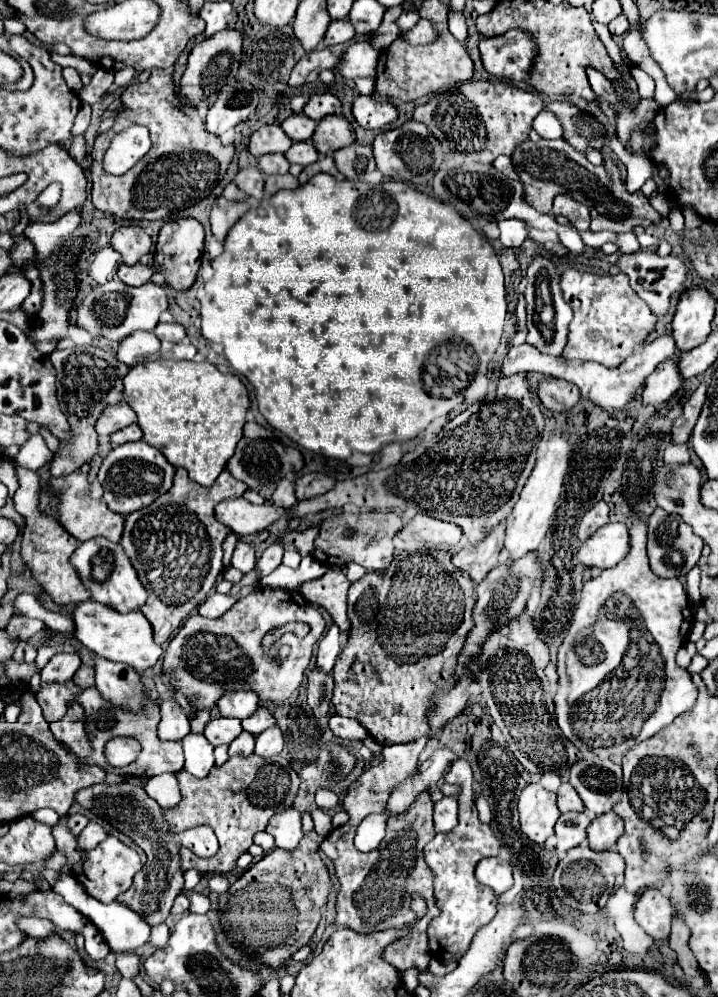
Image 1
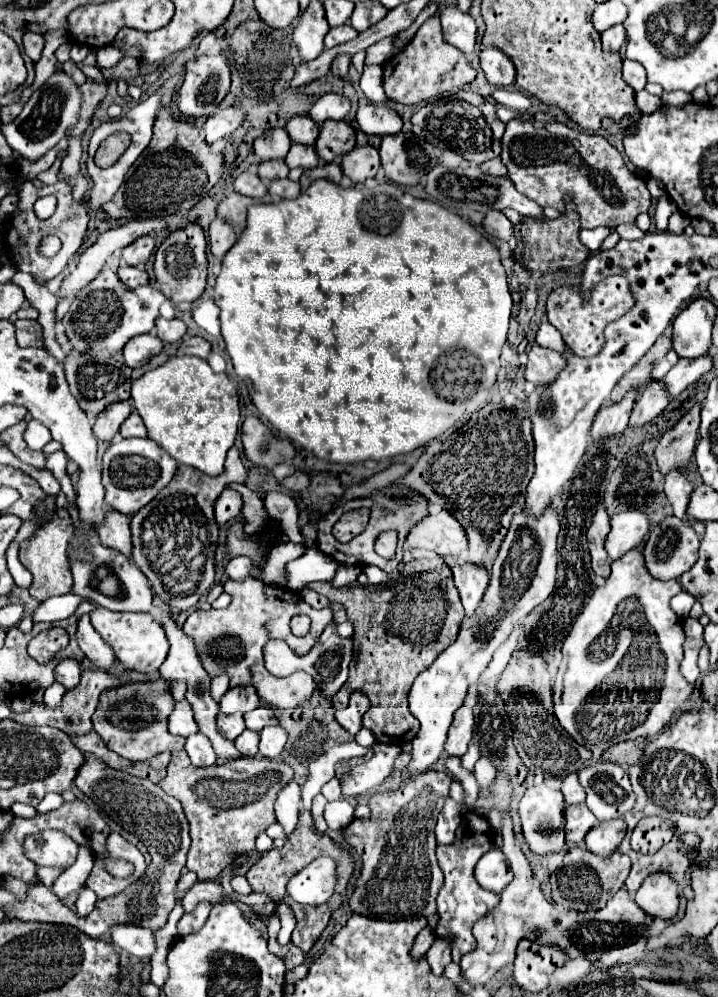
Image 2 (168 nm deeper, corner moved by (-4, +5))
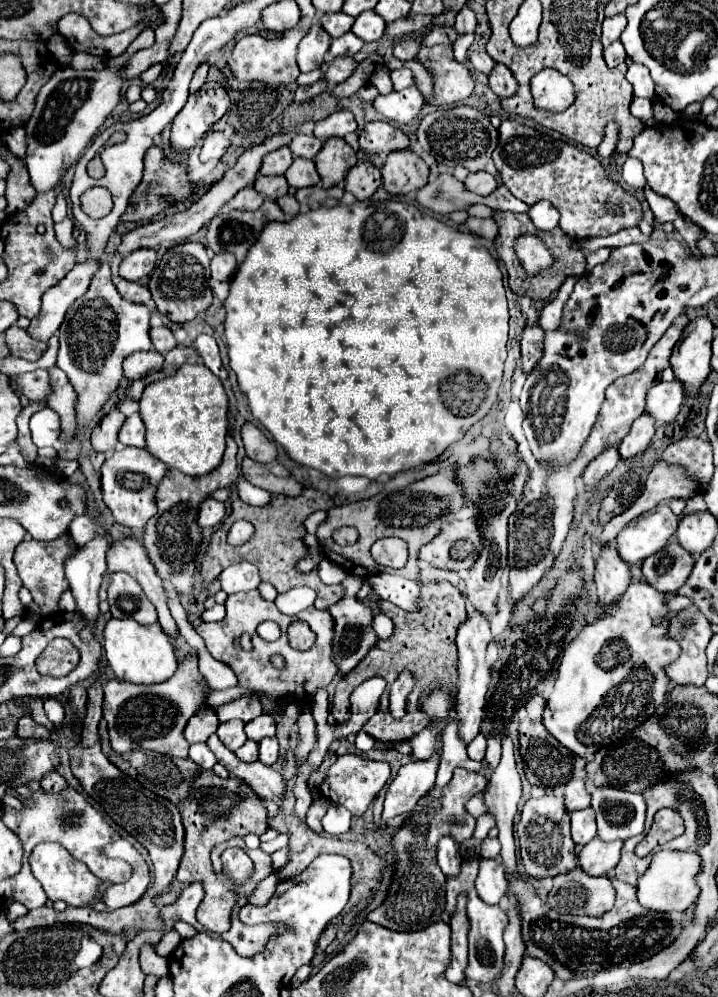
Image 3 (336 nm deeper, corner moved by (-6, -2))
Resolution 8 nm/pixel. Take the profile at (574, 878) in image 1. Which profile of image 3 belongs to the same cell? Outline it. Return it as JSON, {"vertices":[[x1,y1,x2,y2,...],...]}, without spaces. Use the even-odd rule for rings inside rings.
{"vertices":[[576,865,572,871,554,877,548,905,562,915,600,917,614,905,616,889,608,875,588,875]]}

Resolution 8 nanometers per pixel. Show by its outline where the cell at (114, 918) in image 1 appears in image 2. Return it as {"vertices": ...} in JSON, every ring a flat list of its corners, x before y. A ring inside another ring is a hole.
{"vertices":[[114,926,112,942,120,950,124,950,136,958,150,958,156,952,154,934,146,928,138,928,138,926]]}

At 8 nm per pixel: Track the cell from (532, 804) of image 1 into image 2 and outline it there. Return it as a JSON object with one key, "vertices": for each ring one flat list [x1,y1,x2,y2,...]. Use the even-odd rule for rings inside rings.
{"vertices":[[546,784,532,786,524,792,520,800,520,820,522,820,522,834,528,844,528,848,534,854,550,854,550,852,560,852,564,848,564,798,562,792,550,790]]}

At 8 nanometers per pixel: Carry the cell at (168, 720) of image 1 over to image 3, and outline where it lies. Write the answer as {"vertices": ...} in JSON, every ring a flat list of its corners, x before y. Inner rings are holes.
{"vertices":[[200,707,196,711,196,715,192,715,192,719,188,721,186,729,184,729,184,737,188,743,198,743,198,741,206,741,216,729,218,729,218,717,214,713,214,709,208,707]]}

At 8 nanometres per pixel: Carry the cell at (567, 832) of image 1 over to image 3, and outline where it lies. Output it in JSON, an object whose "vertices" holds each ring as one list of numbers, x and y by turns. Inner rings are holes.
{"vertices":[[592,807,572,811,572,839,576,845,586,845,596,837,596,821]]}

